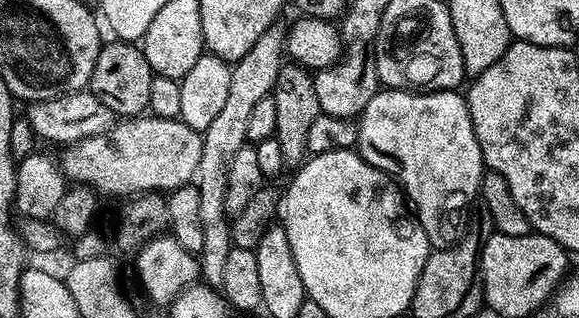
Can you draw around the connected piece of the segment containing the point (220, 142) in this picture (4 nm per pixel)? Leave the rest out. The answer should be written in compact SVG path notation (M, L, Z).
M274 25L254 41L254 49L246 53L246 57L235 60L231 64L232 76L230 77L230 90L226 97L222 110L219 111L218 117L214 117L214 122L202 133L202 161L198 163L194 186L198 189L198 213L202 217L202 249L198 252L200 260L200 279L207 283L208 286L215 289L223 288L224 282L222 276L226 274L226 257L230 254L232 248L232 225L230 216L226 209L226 177L230 177L230 164L234 162L234 157L238 154L238 149L242 149L248 143L246 137L246 124L250 118L250 112L254 110L254 104L262 101L262 97L272 94L276 87L276 78L280 68L285 66L286 52L284 49L285 28L280 25Z

